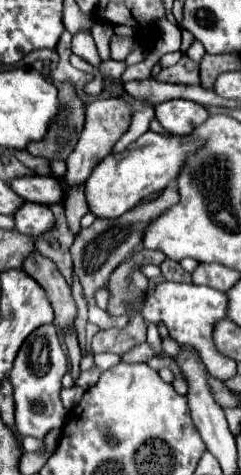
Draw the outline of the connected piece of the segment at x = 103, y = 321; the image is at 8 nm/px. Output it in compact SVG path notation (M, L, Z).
M88 304L88 322L96 324L98 328L112 326L112 322L116 322L116 326L124 326L124 318L108 318L106 310L100 310L98 306L92 304Z

